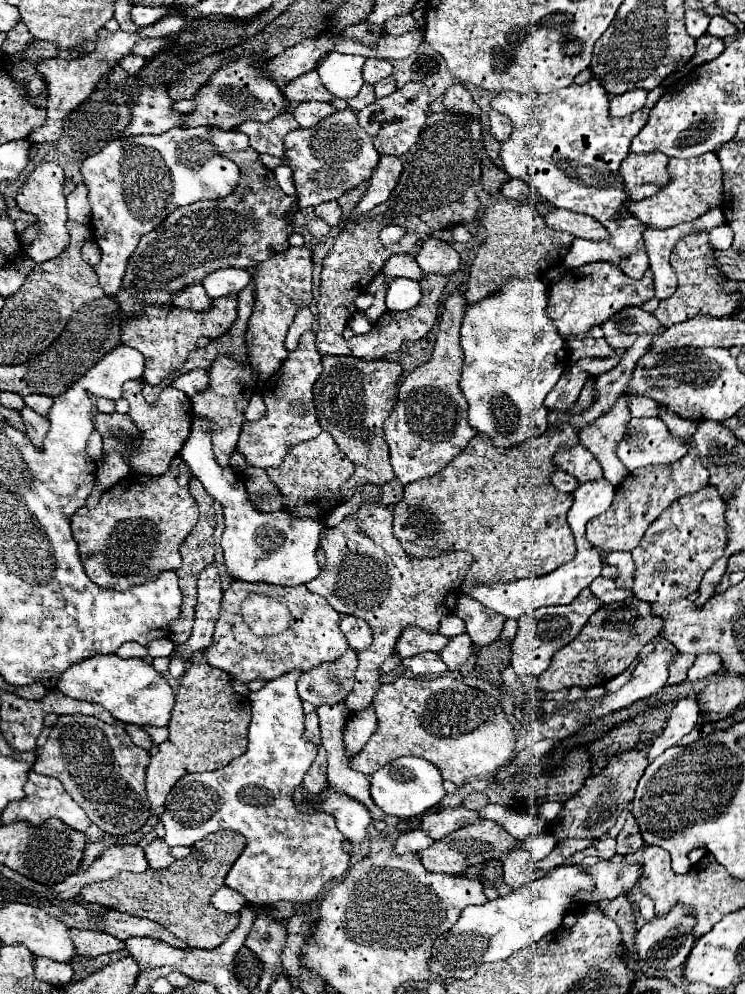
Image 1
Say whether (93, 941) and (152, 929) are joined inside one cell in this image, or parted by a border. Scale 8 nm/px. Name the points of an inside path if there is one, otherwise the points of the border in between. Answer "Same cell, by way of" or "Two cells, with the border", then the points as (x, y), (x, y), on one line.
Two cells, with the border (101, 930), (103, 932), (108, 932), (109, 934), (112, 934), (113, 936), (115, 936), (115, 938), (119, 938), (119, 940), (124, 941)

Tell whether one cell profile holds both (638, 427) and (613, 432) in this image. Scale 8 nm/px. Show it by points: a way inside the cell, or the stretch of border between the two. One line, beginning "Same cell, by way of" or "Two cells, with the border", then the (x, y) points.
Two cells, with the border (630, 473), (621, 464), (619, 458), (617, 458), (615, 450), (616, 445), (623, 440), (628, 421), (632, 417)

